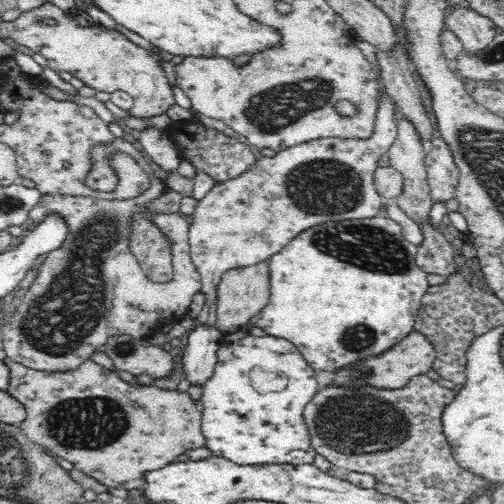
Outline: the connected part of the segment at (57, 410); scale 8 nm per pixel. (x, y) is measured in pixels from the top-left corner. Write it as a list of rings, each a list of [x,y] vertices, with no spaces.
[[[92,360],[84,362],[80,370],[72,372],[36,372],[22,364],[10,362],[10,384],[8,396],[26,408],[26,418],[20,422],[20,430],[30,442],[50,450],[62,460],[74,464],[76,470],[84,470],[88,476],[110,488],[122,490],[144,490],[148,486],[148,474],[174,464],[180,454],[194,448],[206,448],[202,434],[202,402],[194,402],[188,394],[178,390],[156,390],[150,386],[128,386],[116,374],[104,370]]]

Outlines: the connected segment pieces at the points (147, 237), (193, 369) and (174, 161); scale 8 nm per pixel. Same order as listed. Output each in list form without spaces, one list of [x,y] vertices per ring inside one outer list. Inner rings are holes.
[[[166,190],[160,198],[152,200],[152,202],[146,202],[142,206],[142,210],[132,212],[130,214],[130,220],[128,220],[128,250],[136,258],[138,266],[144,270],[146,278],[152,280],[152,282],[156,282],[156,284],[172,282],[172,278],[174,278],[174,244],[176,244],[156,224],[156,216],[162,216],[162,214],[178,214],[180,208],[182,208],[180,206],[182,200],[184,198],[178,192]]]
[[[194,328],[182,354],[182,376],[190,386],[204,386],[216,372],[220,334],[214,328]]]
[[[152,128],[152,130],[140,132],[138,140],[144,148],[144,156],[148,156],[156,166],[160,166],[160,170],[164,170],[166,174],[174,174],[180,170],[182,160],[178,158],[176,150],[172,150],[172,146],[166,142],[164,130]]]

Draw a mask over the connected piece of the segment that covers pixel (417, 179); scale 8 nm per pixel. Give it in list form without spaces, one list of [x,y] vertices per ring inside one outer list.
[[[400,118],[400,130],[398,130],[398,138],[392,142],[388,156],[390,156],[390,166],[400,170],[404,174],[404,194],[396,200],[396,204],[404,210],[404,214],[416,222],[416,226],[420,228],[420,242],[416,244],[416,264],[426,272],[426,274],[442,274],[446,278],[452,278],[458,268],[454,266],[454,248],[450,246],[450,242],[446,240],[446,236],[438,230],[438,226],[434,226],[430,222],[430,212],[432,212],[432,204],[436,202],[432,198],[432,190],[430,190],[430,182],[428,182],[428,168],[426,168],[426,154],[428,148],[420,144],[416,130],[404,122]]]

